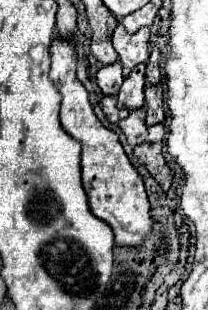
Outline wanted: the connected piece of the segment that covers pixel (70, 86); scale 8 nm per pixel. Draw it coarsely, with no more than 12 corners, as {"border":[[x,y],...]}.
{"border":[[51,42],[61,126],[83,146],[91,212],[117,246],[141,246],[151,206],[117,134],[75,76],[73,42]]}

